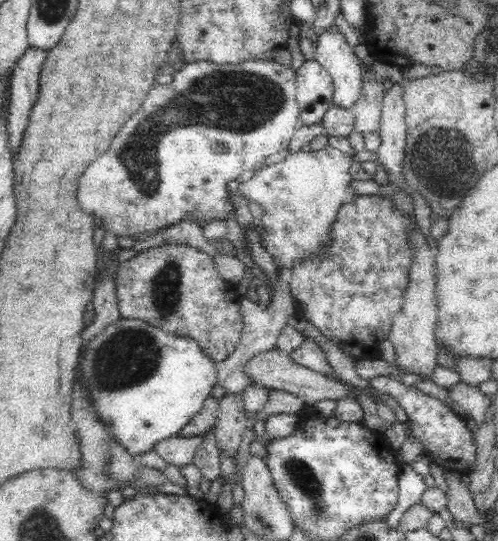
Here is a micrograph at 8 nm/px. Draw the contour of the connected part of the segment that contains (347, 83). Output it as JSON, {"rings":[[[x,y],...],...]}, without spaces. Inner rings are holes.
{"rings":[[[336,25],[318,37],[315,60],[331,75],[333,103],[339,108],[352,110],[362,89],[362,68],[353,47],[346,42]]]}

